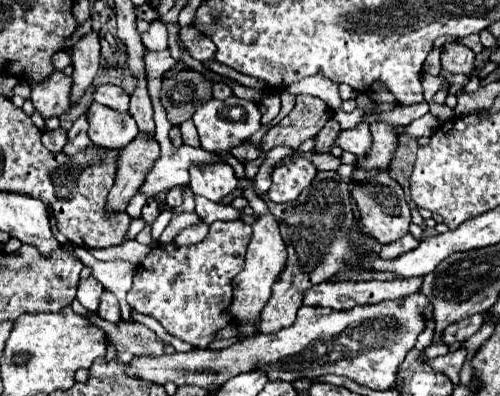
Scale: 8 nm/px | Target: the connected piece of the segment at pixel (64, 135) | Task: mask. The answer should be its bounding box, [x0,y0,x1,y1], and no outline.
[42,127,68,153]

